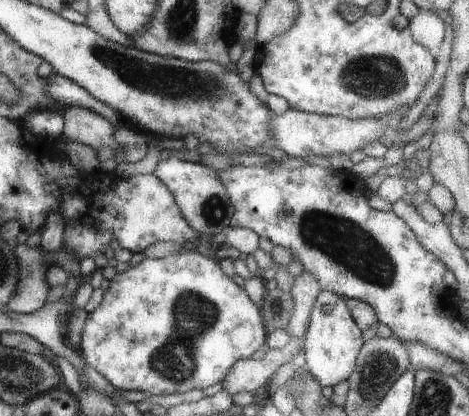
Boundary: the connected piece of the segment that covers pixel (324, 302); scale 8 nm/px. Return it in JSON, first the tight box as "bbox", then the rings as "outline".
{"bbox":[303,289,362,388],"outline":[[[322,289],[314,303],[314,309],[312,309],[303,338],[306,349],[304,351],[306,358],[304,367],[312,373],[322,388],[326,386],[333,388],[340,381],[347,381],[347,378],[350,377],[356,364],[356,357],[362,349],[362,332],[354,323],[354,317],[350,313],[346,299],[330,289]]]}

